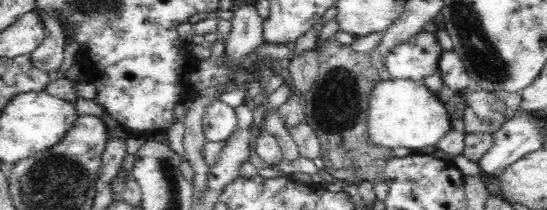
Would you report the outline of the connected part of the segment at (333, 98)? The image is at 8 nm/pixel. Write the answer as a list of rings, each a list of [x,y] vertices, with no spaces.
[[[334,35],[325,40],[317,48],[319,59],[319,74],[312,87],[304,94],[306,100],[306,122],[316,132],[320,140],[321,166],[335,178],[345,183],[359,187],[362,183],[371,183],[374,187],[378,182],[384,182],[385,166],[393,157],[391,148],[386,150],[376,146],[368,139],[368,100],[371,89],[382,81],[379,73],[371,66],[367,52],[355,52],[351,44],[342,45],[335,39]]]

